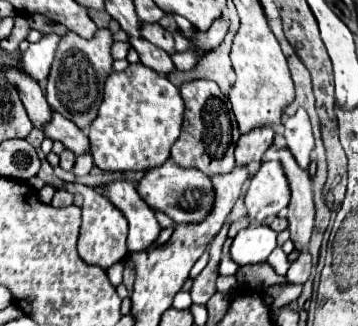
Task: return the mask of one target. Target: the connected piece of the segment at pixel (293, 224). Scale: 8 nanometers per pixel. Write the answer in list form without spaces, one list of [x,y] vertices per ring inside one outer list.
[[[289,149],[279,151],[279,161],[283,163],[285,175],[291,187],[291,203],[289,203],[289,233],[295,249],[307,251],[313,227],[315,227],[315,205],[313,205],[313,191],[311,191],[311,177],[303,171]]]

